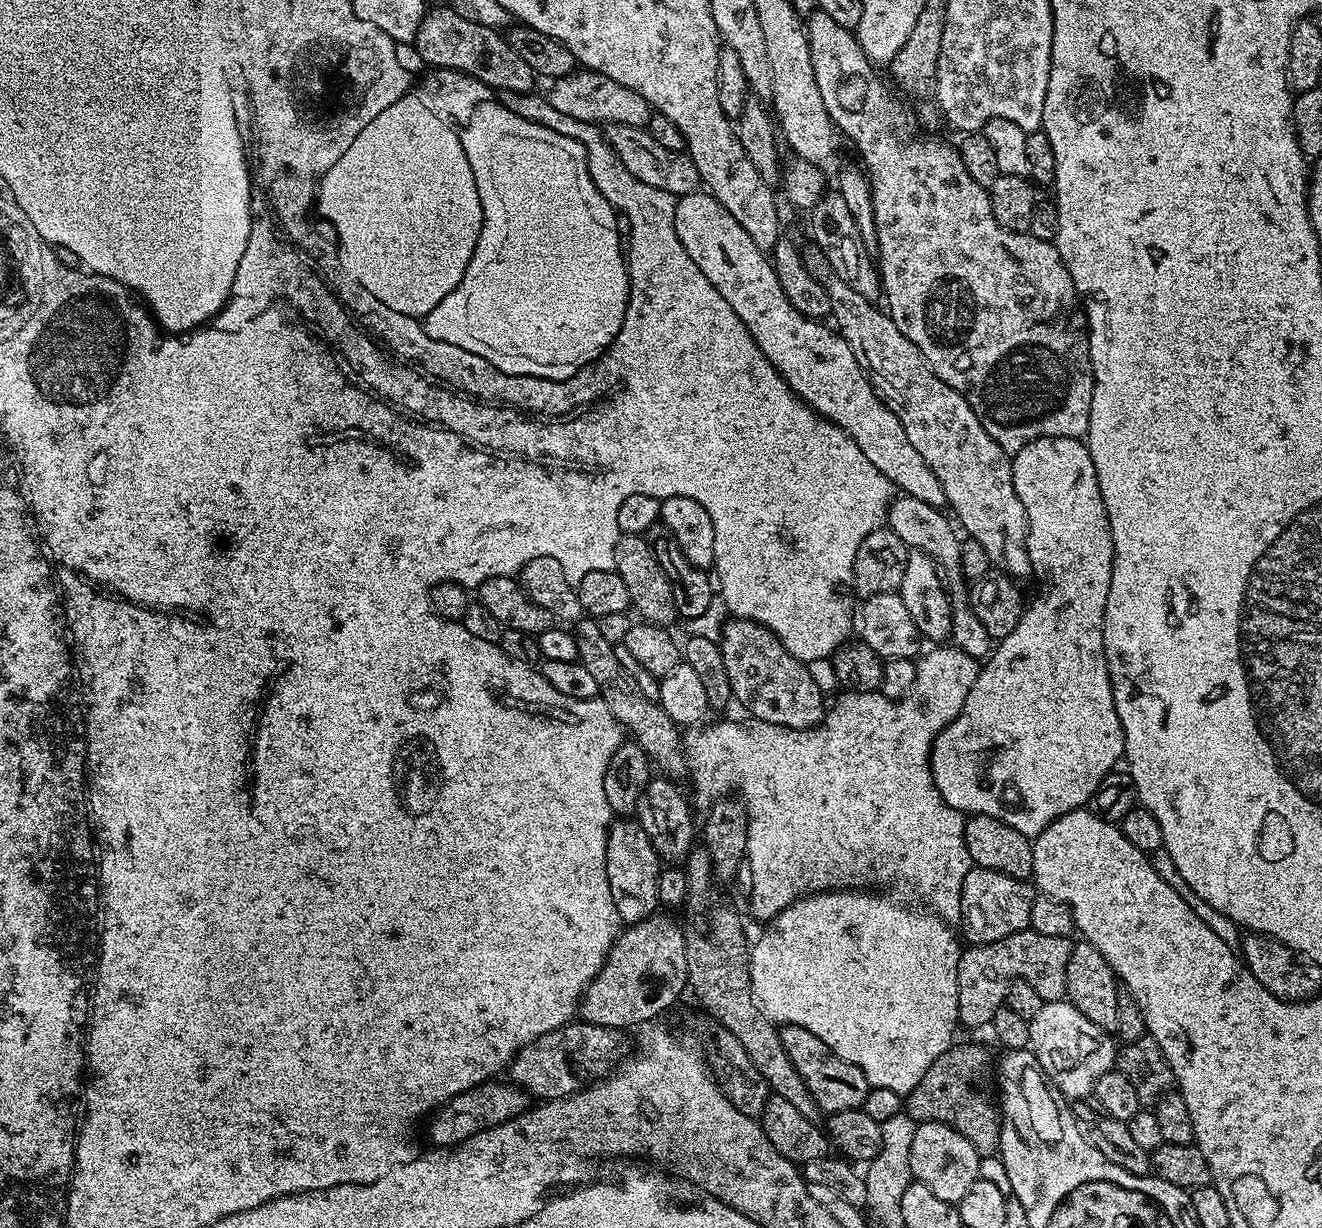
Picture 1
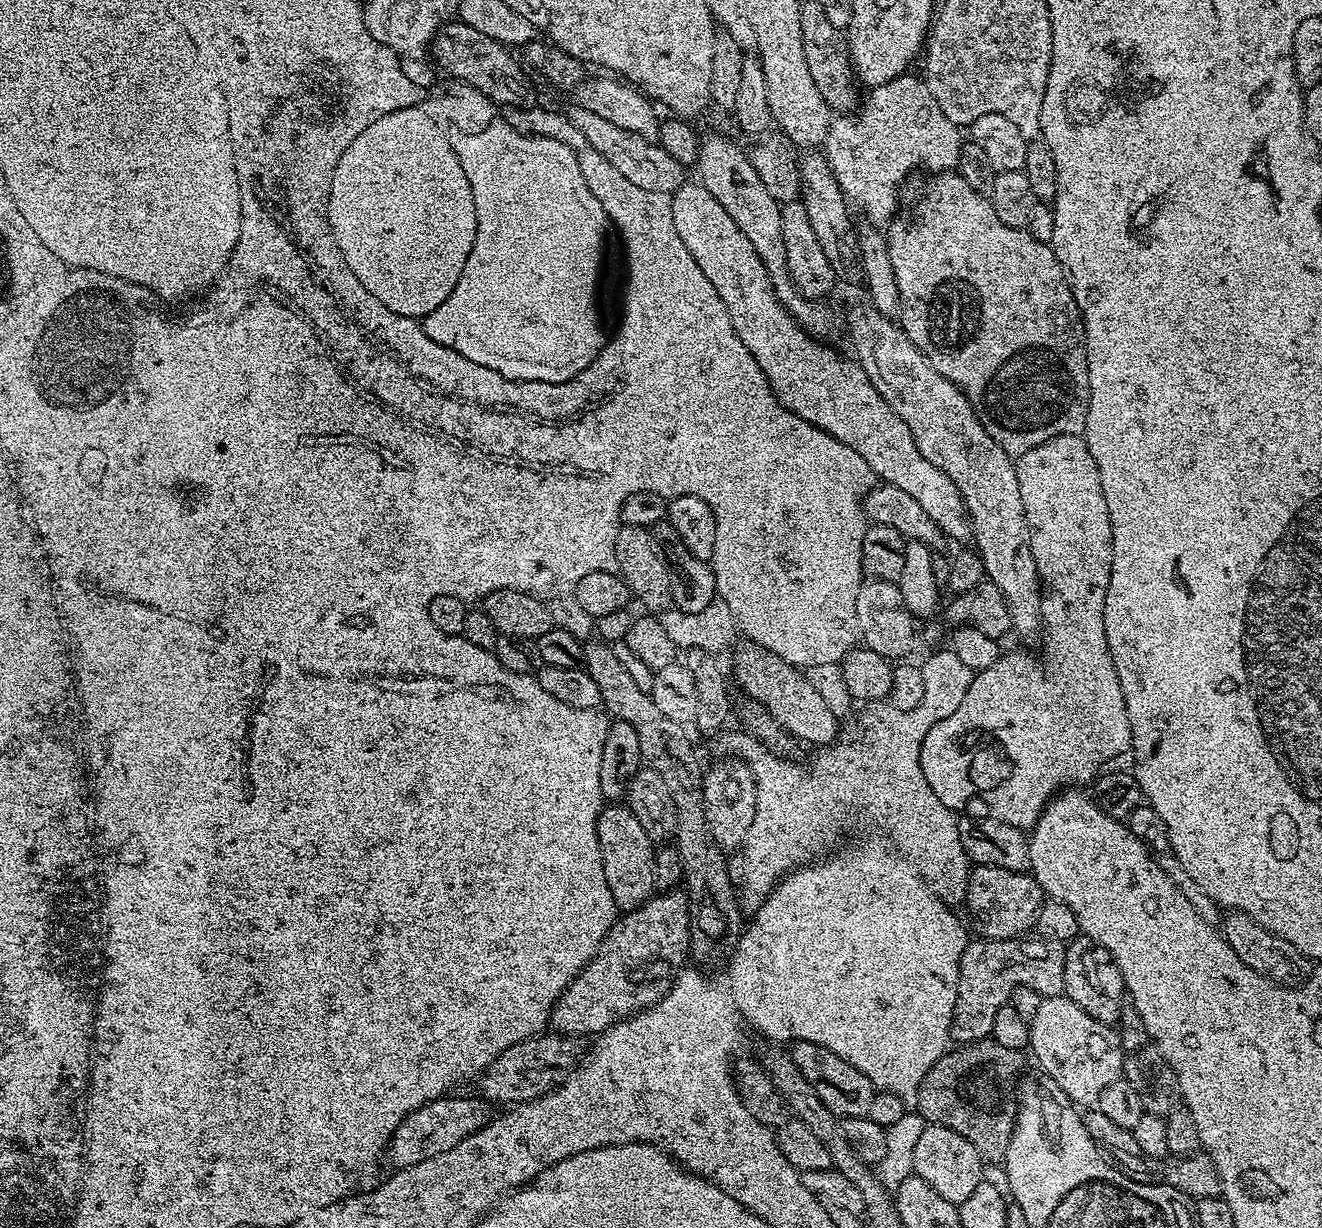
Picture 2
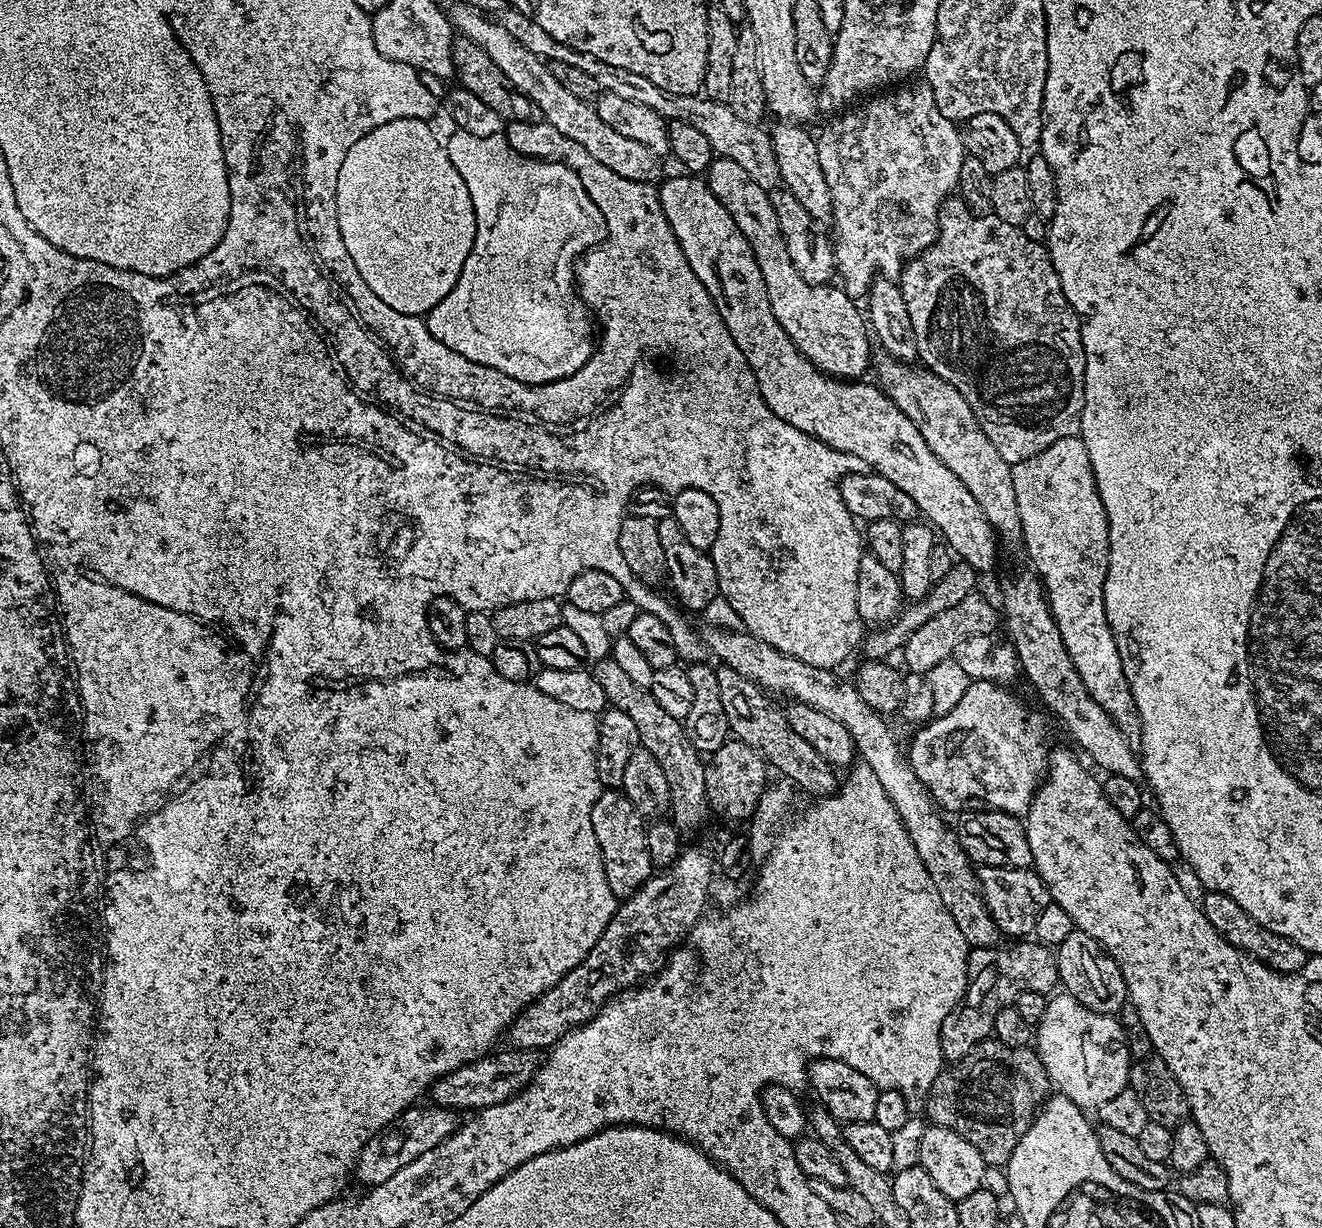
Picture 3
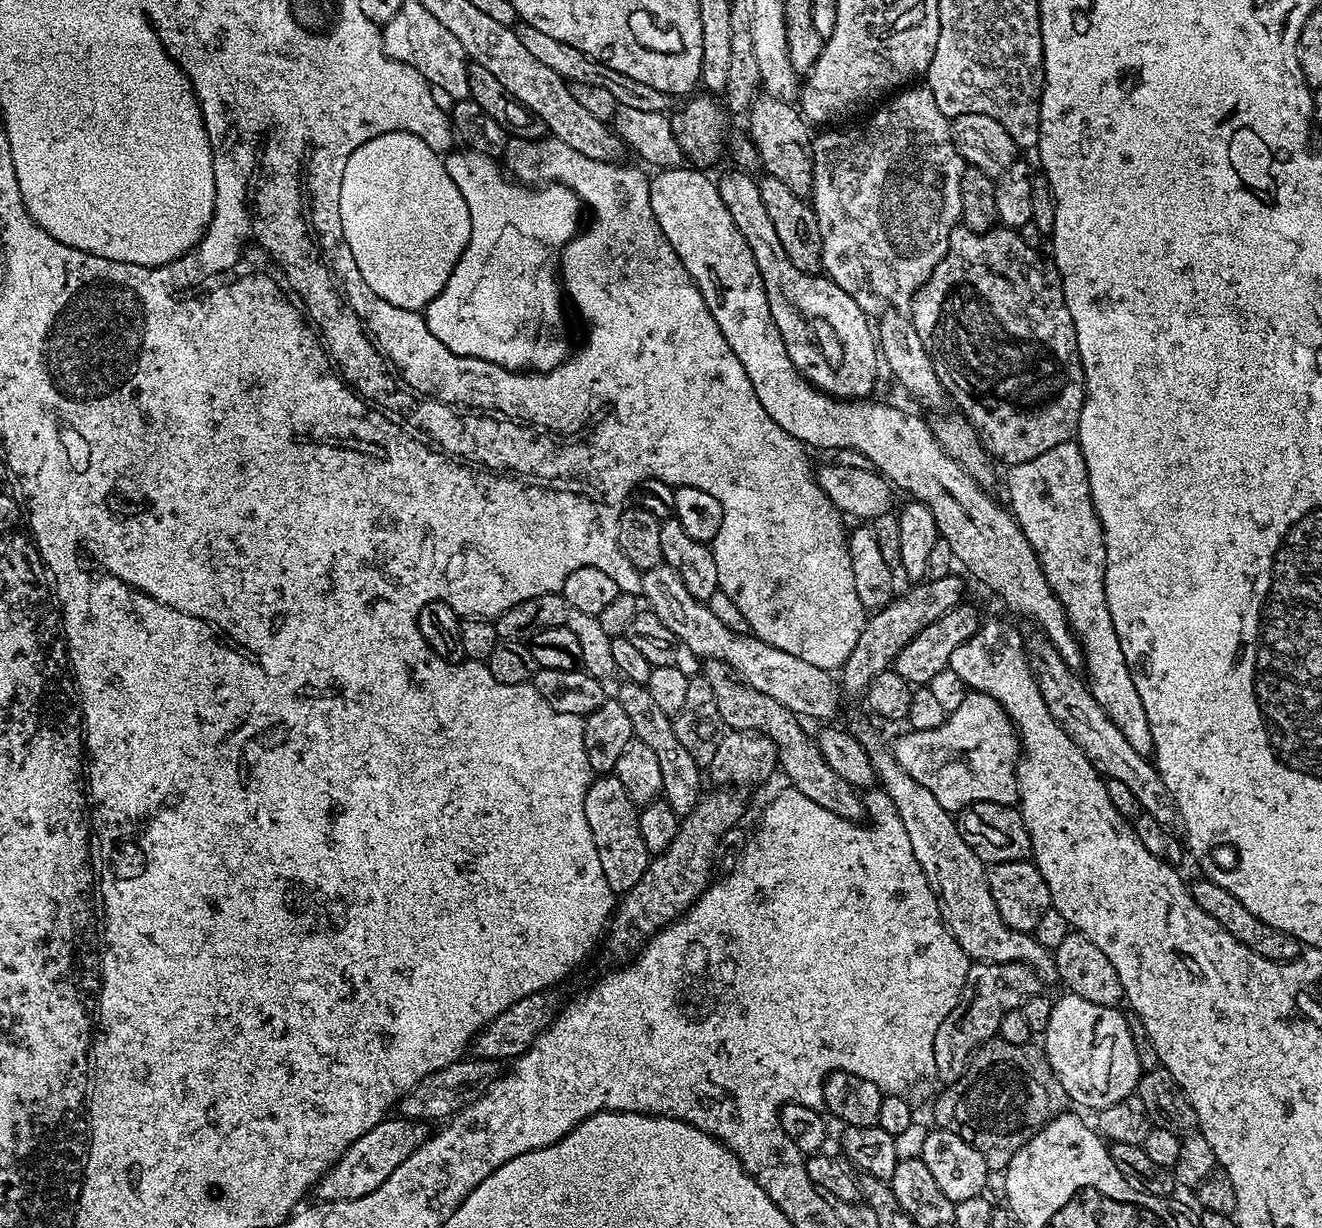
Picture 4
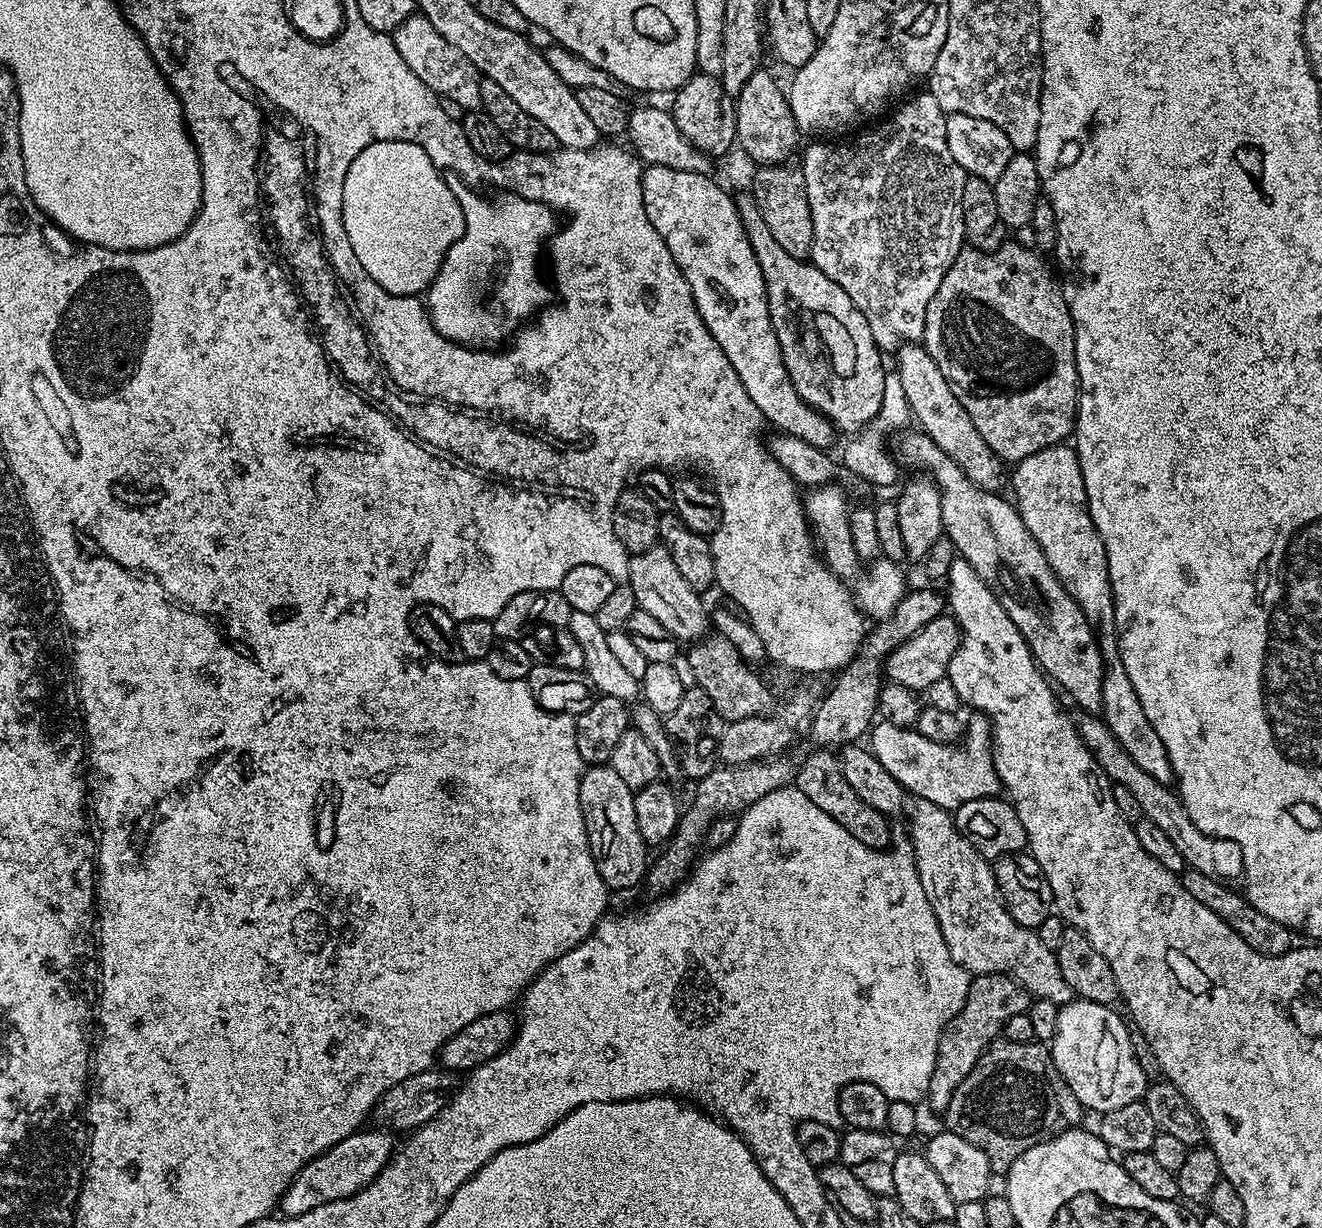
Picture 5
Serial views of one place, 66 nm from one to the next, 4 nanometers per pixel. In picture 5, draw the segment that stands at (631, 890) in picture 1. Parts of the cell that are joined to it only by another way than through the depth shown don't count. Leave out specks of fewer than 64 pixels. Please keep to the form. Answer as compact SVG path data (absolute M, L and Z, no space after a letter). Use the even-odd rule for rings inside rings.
M594 764L584 769L580 780L580 805L596 869L609 889L632 888L643 881L650 864L649 845L644 843L638 818L634 818L634 789L608 764Z

